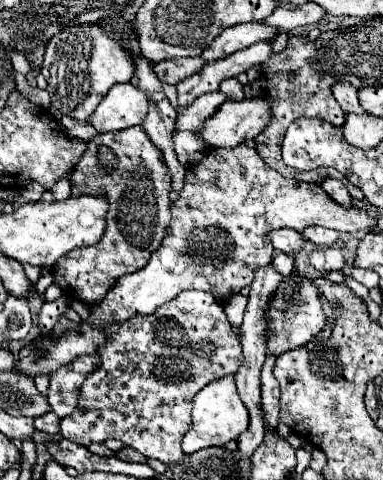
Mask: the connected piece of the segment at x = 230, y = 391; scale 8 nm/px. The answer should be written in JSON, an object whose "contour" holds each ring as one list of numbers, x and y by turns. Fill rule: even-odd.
{"contour":[[226,375,222,379,208,383,208,387,204,387,196,395,194,411,192,411,192,427,182,439,182,451,186,455,190,455,204,447,222,447,228,441,236,439,242,431,246,431,246,427,248,427,248,409,244,407,242,399,236,391,234,375]]}

